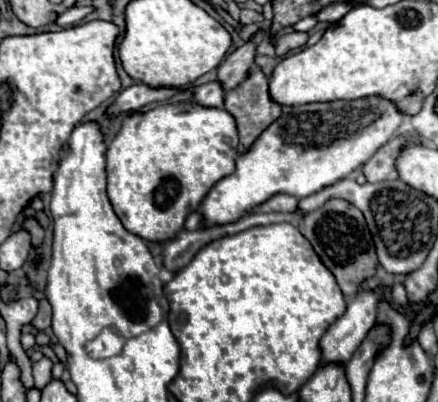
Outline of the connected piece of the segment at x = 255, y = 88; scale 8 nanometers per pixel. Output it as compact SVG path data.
M253 68L239 88L225 94L227 112L235 118L239 130L239 154L245 154L261 132L281 114L281 106L269 96L267 82L265 74L259 68Z

